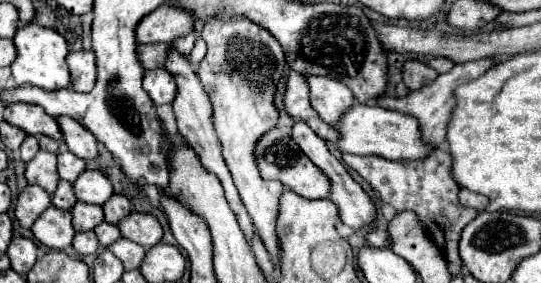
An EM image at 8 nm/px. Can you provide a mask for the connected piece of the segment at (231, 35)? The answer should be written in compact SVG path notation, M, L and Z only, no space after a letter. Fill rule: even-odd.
M209 17L201 29L201 37L207 43L207 55L199 63L197 75L213 103L213 123L223 145L223 157L257 227L257 233L273 265L277 267L277 257L281 257L281 241L277 241L277 207L285 187L281 187L279 181L265 181L261 177L257 169L255 147L257 141L279 121L275 91L287 67L285 53L279 41L273 39L267 29L261 29L247 17L231 17L229 21L223 21L221 17Z

